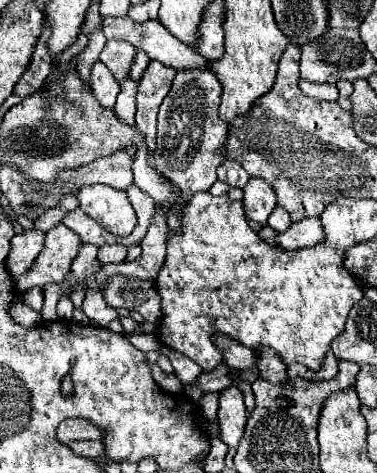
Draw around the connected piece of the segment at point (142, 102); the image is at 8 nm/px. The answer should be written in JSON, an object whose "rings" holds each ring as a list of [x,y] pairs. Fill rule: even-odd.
{"rings":[[[150,61],[142,79],[138,81],[138,95],[136,95],[136,127],[142,131],[150,157],[156,149],[154,137],[156,137],[156,115],[160,109],[162,99],[168,95],[176,71],[170,67],[164,67],[162,63]]]}

